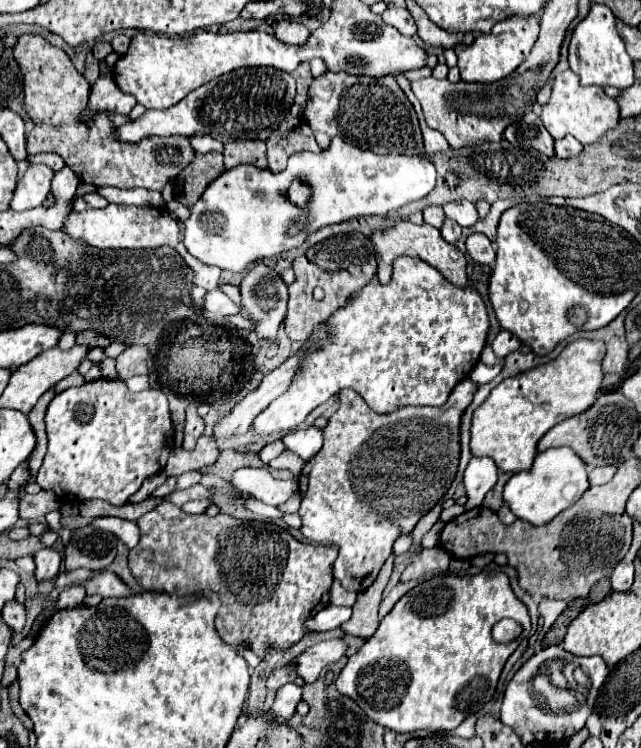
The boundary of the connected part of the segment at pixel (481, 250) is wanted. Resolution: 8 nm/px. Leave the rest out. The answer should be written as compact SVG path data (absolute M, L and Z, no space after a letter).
M470 234L466 238L466 250L474 262L492 266L496 260L496 252L492 248L492 242L484 234Z

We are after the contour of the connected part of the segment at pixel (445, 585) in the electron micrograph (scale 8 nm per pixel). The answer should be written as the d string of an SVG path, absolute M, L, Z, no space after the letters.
M486 570L476 576L436 576L412 588L380 622L378 630L364 642L364 646L350 656L342 668L336 688L344 696L358 702L358 706L380 726L394 732L448 732L458 728L468 716L480 712L480 708L494 696L500 672L508 656L516 650L518 640L510 644L496 644L492 640L492 626L502 618L514 618L522 626L530 626L530 616L508 582L508 576L500 570Z

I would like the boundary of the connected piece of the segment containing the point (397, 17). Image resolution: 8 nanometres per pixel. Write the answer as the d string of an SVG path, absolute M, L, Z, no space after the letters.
M388 6L382 14L382 20L384 20L384 24L390 24L390 26L398 28L406 36L416 36L416 22L412 20L412 16L406 8Z

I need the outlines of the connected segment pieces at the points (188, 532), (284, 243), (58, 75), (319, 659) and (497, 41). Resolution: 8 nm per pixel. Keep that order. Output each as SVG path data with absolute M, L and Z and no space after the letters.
M166 498L154 508L150 510L148 514L144 514L142 518L138 518L138 528L140 528L140 542L138 546L134 546L130 550L130 556L128 556L128 564L130 564L130 572L132 576L136 578L136 582L144 588L144 590L154 590L154 592L168 592L168 594L180 594L180 596L186 596L186 594L194 594L194 592L204 592L204 590L212 590L218 594L220 602L222 602L222 608L218 612L218 618L216 618L216 630L220 634L220 638L230 644L230 646L238 646L240 642L250 642L252 644L252 650L262 658L266 656L266 648L272 644L274 648L290 648L292 644L296 644L302 636L304 636L304 622L316 614L318 606L322 608L322 600L324 600L324 594L326 594L326 588L330 592L330 584L332 584L332 564L336 560L336 546L326 546L326 544L304 544L304 542L298 542L288 530L280 528L280 526L274 526L274 524L266 524L266 522L248 522L248 520L236 520L236 518L230 518L230 516L214 516L214 518L208 518L208 516L192 516L192 514L186 514L182 512L178 506L174 506L172 502L168 502Z
M334 138L332 144L314 154L314 152L296 152L288 158L288 166L274 174L270 170L260 170L256 166L250 166L250 164L240 164L238 168L232 168L232 170L224 170L224 174L220 174L214 182L208 184L208 188L204 190L204 194L200 196L200 200L190 208L190 218L184 222L184 230L182 230L182 242L186 244L188 252L192 256L196 256L200 262L204 264L212 264L212 266L218 266L222 270L230 270L230 272L244 272L248 264L252 264L254 260L258 258L268 258L268 256L276 256L280 252L286 252L290 248L296 248L296 246L302 246L302 242L316 230L328 226L328 224L338 224L338 222L344 222L344 220L350 220L350 218L360 218L360 216L386 216L388 212L392 210L398 210L402 206L406 206L408 202L414 202L414 200L420 200L424 196L428 196L432 190L434 190L434 184L436 184L436 168L434 164L428 160L428 158L422 158L422 156L378 156L374 152L368 152L368 150L360 150L352 144L346 144L342 138Z
M24 34L18 38L14 46L14 58L22 70L24 76L24 110L34 122L34 130L28 134L26 150L28 154L40 154L40 152L54 152L64 158L66 166L84 182L92 184L96 188L102 186L116 186L116 188L146 188L146 190L162 190L164 184L172 178L176 178L184 166L188 166L196 152L188 138L184 136L170 136L170 138L146 138L138 144L122 144L114 140L114 126L106 114L98 114L92 122L78 122L80 112L88 104L90 84L84 80L84 76L72 66L70 58L64 50L48 44L42 36L36 34Z
M332 638L304 650L300 656L294 658L294 664L298 674L304 678L304 682L310 684L320 676L324 668L338 662L344 656L344 652L346 652L346 642L340 638Z
M538 16L506 18L498 22L488 34L474 34L472 46L456 46L460 78L466 82L498 82L512 74L530 54L538 38Z

